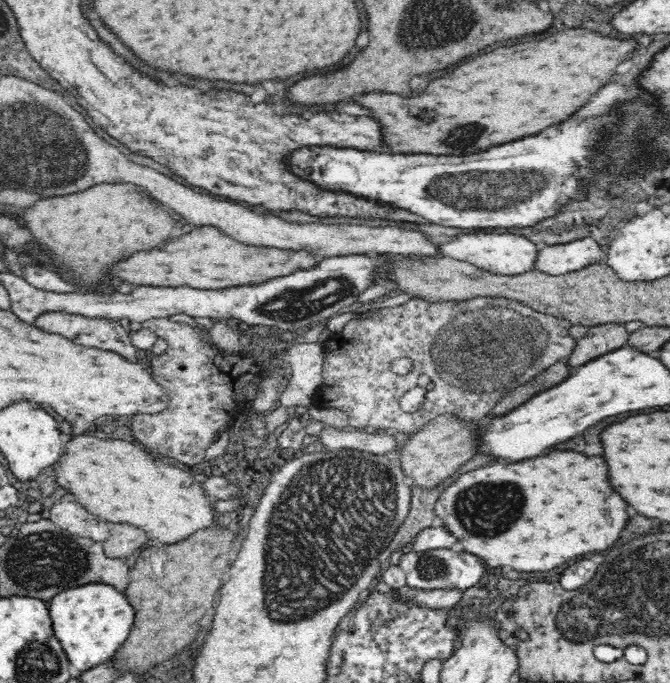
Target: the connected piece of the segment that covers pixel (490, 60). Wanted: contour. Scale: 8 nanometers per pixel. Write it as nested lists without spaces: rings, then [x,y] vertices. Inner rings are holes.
[[[566,30],[540,42],[502,46],[466,60],[458,68],[476,70],[450,70],[442,78],[432,80],[420,96],[404,98],[376,90],[372,94],[356,96],[356,102],[380,124],[382,148],[388,152],[448,152],[464,156],[464,152],[476,152],[476,148],[538,134],[542,128],[564,120],[598,90],[598,82],[612,76],[616,64],[620,64],[632,50],[634,42],[602,38],[584,30]],[[548,60],[550,78],[546,80],[548,72],[544,70]],[[442,84],[452,86],[438,88]],[[490,116],[494,116],[494,120],[490,120]]]

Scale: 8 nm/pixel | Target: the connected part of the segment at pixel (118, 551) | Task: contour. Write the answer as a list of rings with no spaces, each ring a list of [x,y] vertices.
[[[109,522],[109,534],[102,546],[107,558],[126,560],[138,548],[149,542],[148,535],[141,528],[128,523]]]

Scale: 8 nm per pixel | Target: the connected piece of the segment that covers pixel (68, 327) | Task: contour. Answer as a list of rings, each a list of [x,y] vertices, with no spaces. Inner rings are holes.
[[[61,309],[42,312],[34,319],[34,324],[46,332],[60,333],[74,343],[102,351],[118,352],[118,355],[132,364],[137,364],[146,358],[146,354],[141,353],[138,355],[137,349],[132,345],[132,341],[128,336],[128,331],[116,319],[82,316],[82,314],[70,313]]]

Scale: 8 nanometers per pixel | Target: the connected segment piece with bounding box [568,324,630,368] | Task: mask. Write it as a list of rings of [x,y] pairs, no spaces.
[[[602,324],[589,327],[587,335],[580,338],[575,351],[568,357],[570,365],[575,368],[586,364],[612,348],[620,348],[628,342],[630,332],[624,324]]]

